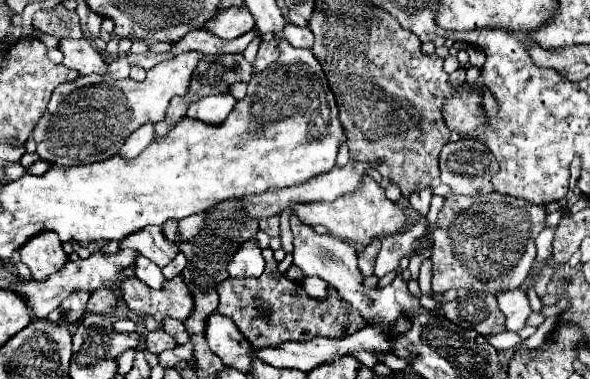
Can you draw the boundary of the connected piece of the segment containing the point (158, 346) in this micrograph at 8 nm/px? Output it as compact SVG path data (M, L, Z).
M157 329L157 331L147 333L147 337L145 337L145 347L147 347L149 351L153 351L153 353L159 355L159 353L165 351L165 349L175 349L177 343L175 343L175 339L173 339L171 335L167 335L163 329Z

